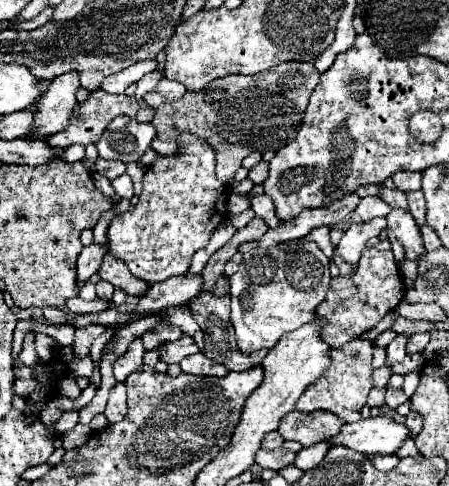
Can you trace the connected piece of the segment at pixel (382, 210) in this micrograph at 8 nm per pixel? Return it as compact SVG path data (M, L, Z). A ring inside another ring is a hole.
M365 197L365 199L361 199L361 203L355 209L355 213L361 221L371 221L375 217L385 217L389 211L391 211L391 207L387 207L387 203L381 197Z

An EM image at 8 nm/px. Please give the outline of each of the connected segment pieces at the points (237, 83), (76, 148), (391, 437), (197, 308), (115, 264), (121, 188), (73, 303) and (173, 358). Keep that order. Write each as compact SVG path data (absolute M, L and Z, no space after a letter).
M287 61L271 71L261 71L249 77L219 77L203 91L185 93L181 99L163 103L155 109L151 123L157 129L157 137L151 147L161 155L173 157L177 153L177 137L181 133L193 133L213 147L217 179L223 185L229 185L249 153L277 151L295 139L303 123L307 101L320 77L313 61Z
M71 145L65 149L65 153L61 155L61 159L67 159L67 161L83 161L83 155L85 155L85 147L83 145Z
M369 417L357 423L345 423L341 431L327 441L333 445L349 447L363 455L385 453L393 455L397 447L409 437L405 425L395 423L391 417Z
M205 293L192 299L191 303L189 303L189 309L191 309L191 315L195 317L195 321L199 323L199 327L203 329L203 339L205 339L203 355L217 361L217 363L221 363L229 371L245 371L247 367L261 365L267 351L261 349L261 351L257 351L253 355L245 355L243 351L239 351L237 339L235 339L235 333L233 333L233 327L231 327L231 321L229 321L229 301L231 301L229 293L225 293L225 295Z
M107 253L107 259L103 259L101 267L99 267L99 277L107 283L111 283L113 287L119 287L123 289L127 295L133 295L133 297L139 297L143 291L149 289L149 283L147 281L139 281L123 263L111 259L111 255Z
M127 173L119 175L115 181L113 181L113 189L119 197L123 199L131 199L133 197L133 183L131 183L131 177Z
M75 297L75 299L69 299L67 301L67 311L71 315L87 315L87 313L99 313L103 309L109 307L109 301L103 301L103 299L93 299L93 301L83 301L81 297Z
M183 334L181 339L173 341L173 343L167 343L167 351L163 351L159 347L159 353L161 353L161 361L165 363L179 363L183 357L187 355L195 355L199 351L199 347L195 347L195 341L193 337Z

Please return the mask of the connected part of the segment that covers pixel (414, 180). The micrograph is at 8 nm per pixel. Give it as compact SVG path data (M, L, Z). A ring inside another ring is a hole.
M399 171L393 175L393 183L401 191L413 191L421 189L421 173L411 173L411 171Z

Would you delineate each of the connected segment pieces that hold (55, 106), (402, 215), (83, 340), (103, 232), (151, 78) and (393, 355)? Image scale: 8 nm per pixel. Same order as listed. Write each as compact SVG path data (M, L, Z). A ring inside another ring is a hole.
M69 71L51 79L47 91L39 97L39 105L35 105L35 129L29 133L29 137L35 135L41 139L63 131L77 105L75 95L79 87L77 71Z
M393 209L387 215L387 227L395 233L397 241L403 245L405 261L419 261L419 257L427 253L423 239L421 239L421 231L415 225L409 211L395 211Z
M89 325L89 327L79 327L79 329L75 329L73 353L75 353L77 357L89 355L89 349L91 349L93 341L95 341L97 335L101 335L103 331L105 331L105 325Z
M113 209L101 215L101 219L97 221L97 225L93 227L93 235L95 235L93 241L97 241L97 243L107 243L107 227L109 227L111 219L113 219Z
M153 71L153 73L147 73L141 81L137 81L137 91L135 91L135 97L137 99L141 99L143 95L145 95L145 91L149 91L149 89L153 89L159 81L163 79L163 75L159 73L159 71Z
M397 335L389 345L387 345L387 367L393 367L395 363L401 363L405 359L405 335Z

